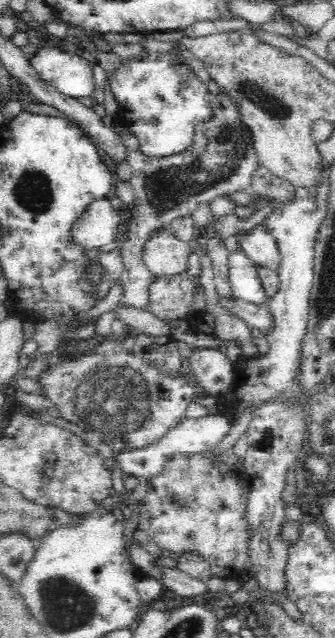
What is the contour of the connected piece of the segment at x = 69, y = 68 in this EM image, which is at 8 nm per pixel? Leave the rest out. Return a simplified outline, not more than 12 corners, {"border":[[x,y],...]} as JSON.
{"border":[[43,48],[38,75],[73,98],[94,91],[92,58]]}

